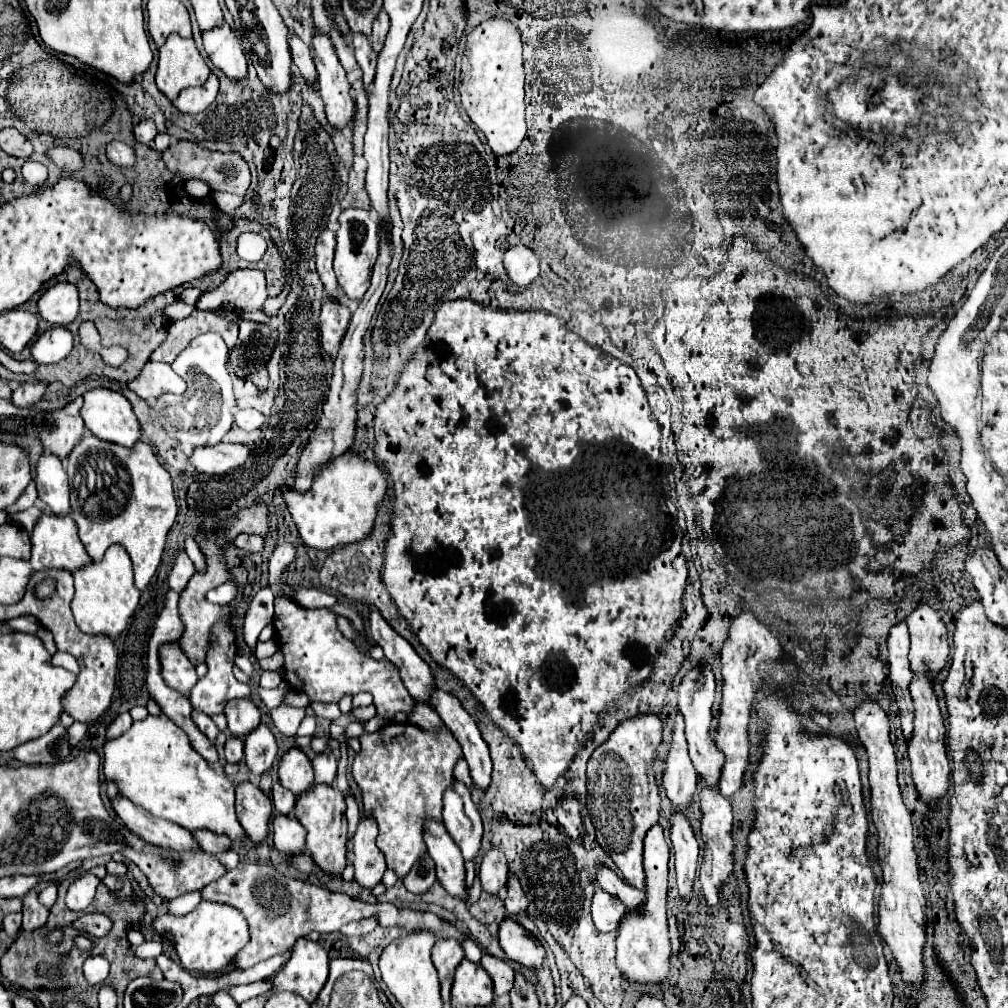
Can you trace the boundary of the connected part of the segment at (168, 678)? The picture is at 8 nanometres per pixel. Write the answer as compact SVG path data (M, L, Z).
M169 643L169 645L161 647L159 655L161 655L165 683L169 687L173 687L175 691L179 691L181 695L189 697L193 685L199 679L195 673L195 665L183 655L183 651L179 649L177 643Z

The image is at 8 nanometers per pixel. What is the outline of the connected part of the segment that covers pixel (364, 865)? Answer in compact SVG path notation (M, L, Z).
M363 811L351 841L353 841L353 855L355 855L353 859L355 881L367 889L373 889L381 881L387 869L385 855L375 845L375 837L377 837L377 823L373 815Z

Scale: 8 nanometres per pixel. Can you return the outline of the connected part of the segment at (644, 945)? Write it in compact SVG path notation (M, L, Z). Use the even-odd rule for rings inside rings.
M655 825L645 837L645 875L647 875L647 903L641 915L629 913L619 927L617 935L617 967L621 977L629 983L659 985L669 975L669 929L665 917L665 897L667 897L667 861L669 847L663 839L661 825Z

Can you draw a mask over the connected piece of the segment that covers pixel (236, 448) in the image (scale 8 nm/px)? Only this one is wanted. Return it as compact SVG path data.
M219 443L213 447L197 447L189 455L189 463L205 475L225 475L231 469L241 467L251 457L249 445Z

